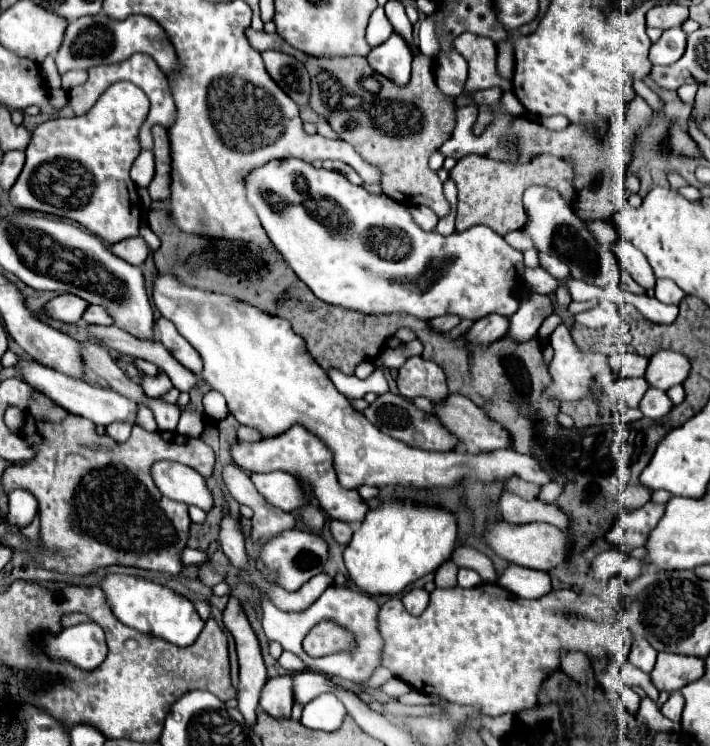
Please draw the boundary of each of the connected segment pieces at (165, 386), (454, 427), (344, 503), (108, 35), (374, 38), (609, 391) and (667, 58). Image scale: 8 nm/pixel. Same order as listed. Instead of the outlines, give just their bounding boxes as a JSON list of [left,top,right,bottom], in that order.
[[140,373,172,397],[434,393,510,453],[232,425,370,525],[56,13,178,75],[366,7,392,47],[598,377,648,407],[650,27,686,65]]

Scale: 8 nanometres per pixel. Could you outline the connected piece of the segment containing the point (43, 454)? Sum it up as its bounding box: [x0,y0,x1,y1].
[2,393,214,575]

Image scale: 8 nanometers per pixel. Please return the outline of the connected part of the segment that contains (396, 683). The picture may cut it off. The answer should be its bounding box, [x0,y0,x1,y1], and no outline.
[380,679,412,697]

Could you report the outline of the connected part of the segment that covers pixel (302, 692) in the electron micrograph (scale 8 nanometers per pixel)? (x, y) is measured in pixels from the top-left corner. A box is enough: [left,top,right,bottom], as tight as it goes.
[292,671,334,705]

